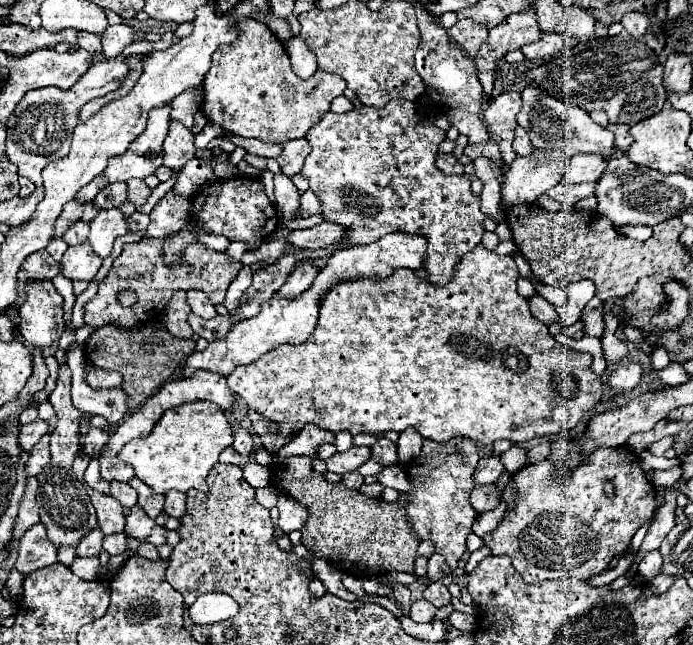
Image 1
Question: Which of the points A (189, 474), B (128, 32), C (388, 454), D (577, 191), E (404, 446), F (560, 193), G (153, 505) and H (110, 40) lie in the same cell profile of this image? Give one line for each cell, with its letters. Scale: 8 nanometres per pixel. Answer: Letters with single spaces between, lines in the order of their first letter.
A
B H
C
D F
E
G

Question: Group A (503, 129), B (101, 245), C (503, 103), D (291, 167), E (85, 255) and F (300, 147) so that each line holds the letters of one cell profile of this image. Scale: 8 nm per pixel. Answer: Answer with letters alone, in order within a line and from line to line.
A C
B
D F
E

